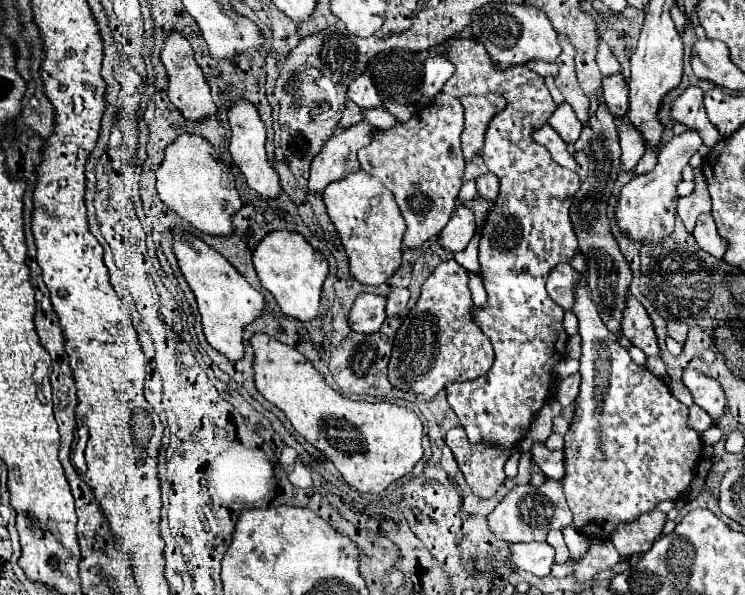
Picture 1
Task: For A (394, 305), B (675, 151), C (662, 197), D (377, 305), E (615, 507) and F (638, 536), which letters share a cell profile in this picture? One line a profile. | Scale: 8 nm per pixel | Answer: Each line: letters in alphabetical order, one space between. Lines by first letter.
A
B C
D
E
F

